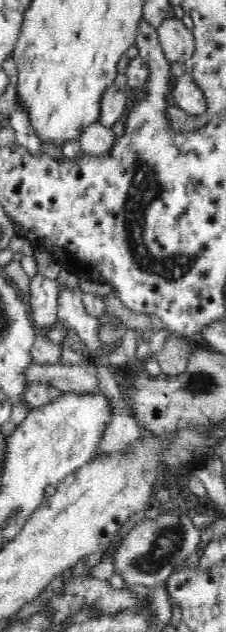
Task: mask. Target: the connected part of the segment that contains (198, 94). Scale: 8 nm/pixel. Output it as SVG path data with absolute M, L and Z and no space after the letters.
M187 73L177 77L170 97L174 105L179 106L190 116L209 113L207 109L207 98L205 98L203 90L201 90L201 87Z

